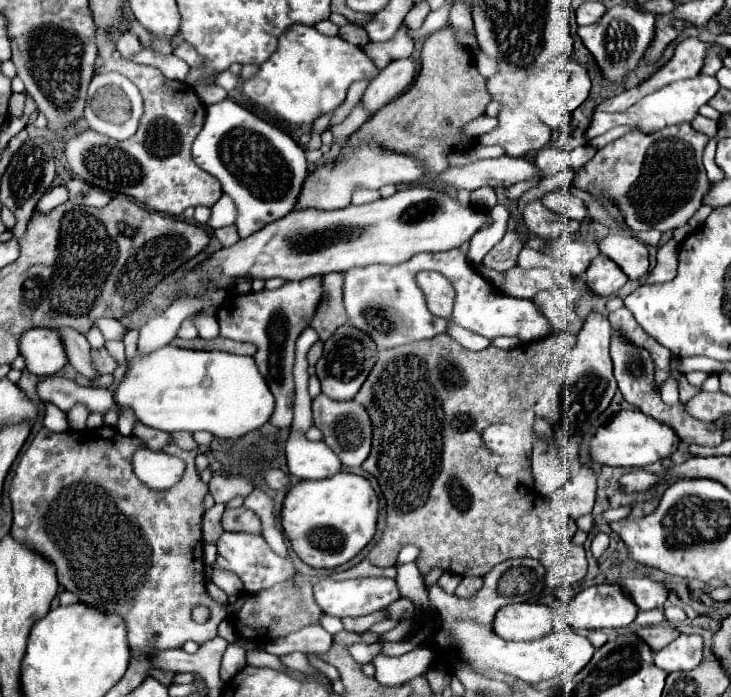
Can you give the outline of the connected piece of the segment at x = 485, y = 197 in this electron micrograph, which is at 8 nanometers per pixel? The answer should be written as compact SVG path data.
M480 187L470 195L470 203L480 209L492 209L496 203L496 195L492 187Z

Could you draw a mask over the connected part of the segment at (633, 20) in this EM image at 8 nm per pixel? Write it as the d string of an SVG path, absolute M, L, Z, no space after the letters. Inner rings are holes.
M618 3L610 7L596 23L578 27L578 35L582 37L584 45L596 57L598 67L610 81L620 81L628 71L636 69L644 51L648 49L654 37L654 15L640 13L626 3Z

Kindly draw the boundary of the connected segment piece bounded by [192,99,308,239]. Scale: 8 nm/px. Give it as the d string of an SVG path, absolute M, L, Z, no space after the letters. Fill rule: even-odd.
M232 99L206 107L206 121L194 141L192 157L200 169L220 179L222 191L234 199L238 207L236 227L240 239L288 215L294 209L300 189L308 177L304 149L286 133L258 119ZM250 193L258 197L250 197Z

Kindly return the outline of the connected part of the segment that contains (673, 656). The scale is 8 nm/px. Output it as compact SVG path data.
M698 633L680 635L676 641L672 641L668 647L660 649L654 655L654 663L668 673L690 671L698 667L702 659L704 659L704 639Z

